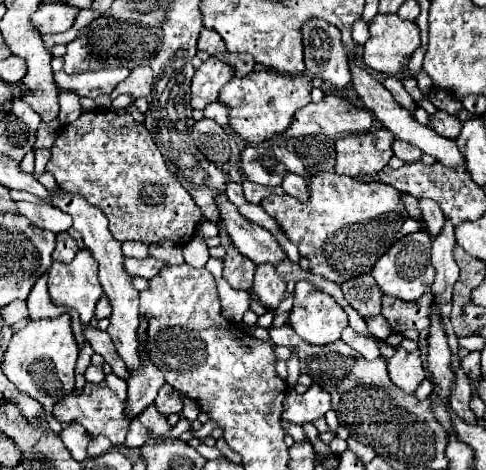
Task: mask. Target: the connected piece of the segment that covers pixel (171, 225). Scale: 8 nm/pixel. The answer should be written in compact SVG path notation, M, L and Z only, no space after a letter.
M91 110L83 112L75 122L61 126L57 140L51 146L51 158L45 166L57 180L57 184L69 194L81 194L85 200L103 210L109 218L109 230L119 240L137 240L145 244L157 244L171 240L179 246L185 246L193 236L201 218L199 206L193 202L191 194L179 184L179 180L169 172L167 162L159 148L155 146L151 134L145 126L135 124L129 112L113 110Z

